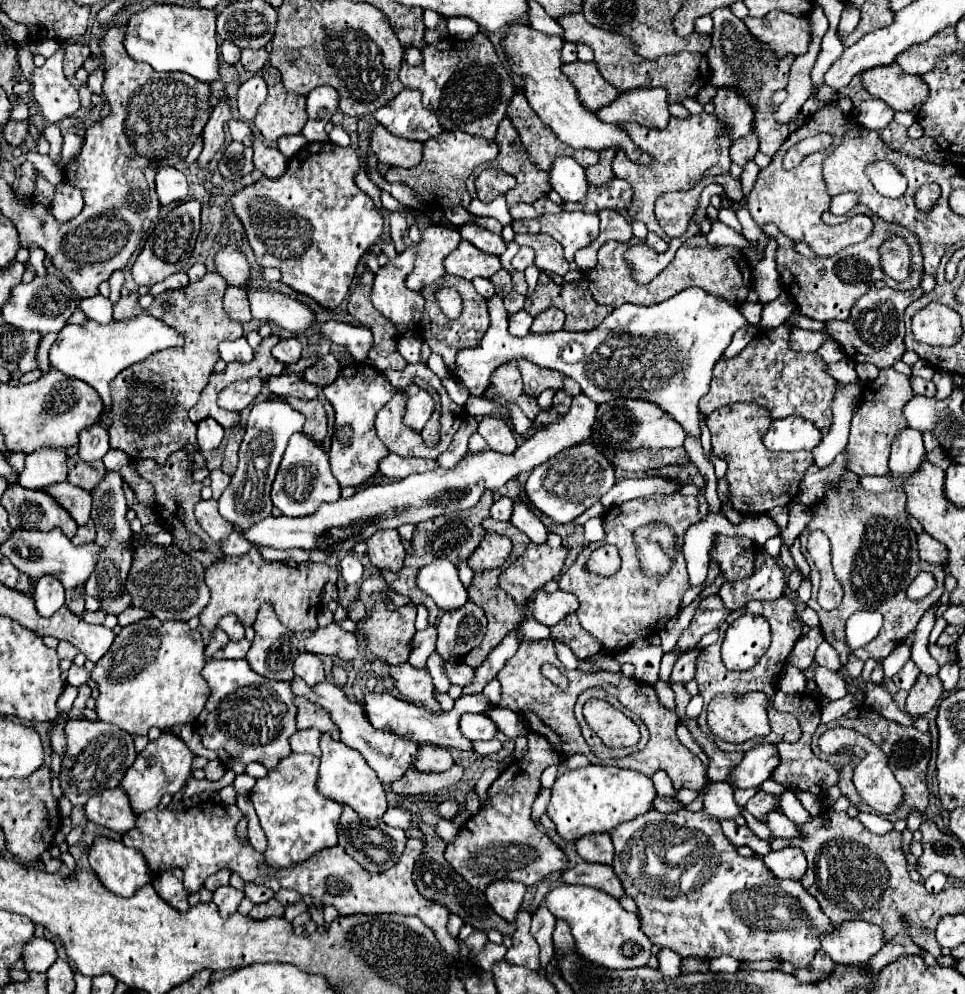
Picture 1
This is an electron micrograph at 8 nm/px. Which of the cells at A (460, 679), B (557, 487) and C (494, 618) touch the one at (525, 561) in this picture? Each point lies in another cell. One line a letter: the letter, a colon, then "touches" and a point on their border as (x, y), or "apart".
A: apart
B: apart
C: touches (509, 595)

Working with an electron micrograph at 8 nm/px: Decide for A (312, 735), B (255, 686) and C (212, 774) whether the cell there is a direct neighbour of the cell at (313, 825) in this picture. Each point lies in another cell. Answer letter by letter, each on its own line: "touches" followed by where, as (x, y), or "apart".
A: touches (306, 753)
B: touches (281, 760)
C: apart

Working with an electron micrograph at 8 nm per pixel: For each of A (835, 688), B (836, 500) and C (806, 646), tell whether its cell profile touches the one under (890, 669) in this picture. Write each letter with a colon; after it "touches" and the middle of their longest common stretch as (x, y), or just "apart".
A: apart
B: touches (892, 650)
C: apart

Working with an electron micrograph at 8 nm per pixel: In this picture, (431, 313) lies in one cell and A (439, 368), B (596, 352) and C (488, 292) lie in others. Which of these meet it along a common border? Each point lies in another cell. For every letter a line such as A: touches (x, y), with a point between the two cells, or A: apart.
A: touches (442, 359)
B: touches (481, 337)
C: touches (476, 291)

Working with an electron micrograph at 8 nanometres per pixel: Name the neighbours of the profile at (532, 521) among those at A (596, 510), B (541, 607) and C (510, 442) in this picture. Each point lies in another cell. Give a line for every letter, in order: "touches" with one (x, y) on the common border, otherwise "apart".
A: apart
B: apart
C: apart

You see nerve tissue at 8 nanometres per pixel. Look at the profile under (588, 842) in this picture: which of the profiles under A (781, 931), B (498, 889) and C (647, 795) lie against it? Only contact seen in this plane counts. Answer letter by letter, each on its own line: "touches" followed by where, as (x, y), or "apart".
A: touches (613, 847)
B: apart
C: touches (591, 833)

